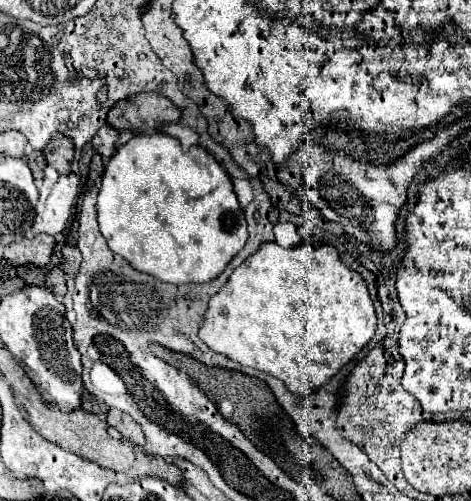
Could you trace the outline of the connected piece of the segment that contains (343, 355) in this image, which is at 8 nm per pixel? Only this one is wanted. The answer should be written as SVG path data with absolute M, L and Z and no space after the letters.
M263 243L253 257L231 273L227 285L211 297L199 337L215 353L269 373L281 379L291 393L309 397L361 353L375 329L377 317L367 285L357 271L339 259L335 247L299 245L283 249L277 243Z

